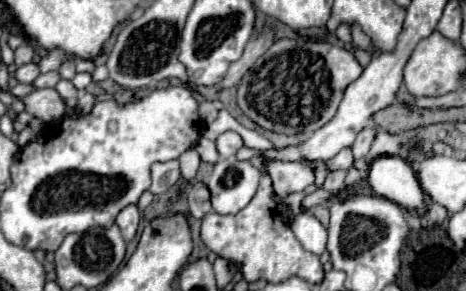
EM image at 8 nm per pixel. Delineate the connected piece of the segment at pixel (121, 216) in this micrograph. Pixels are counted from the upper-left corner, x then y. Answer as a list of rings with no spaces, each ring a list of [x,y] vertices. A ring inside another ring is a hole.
[[[136,205],[124,207],[124,209],[118,213],[118,217],[116,217],[116,225],[120,227],[122,237],[124,237],[126,241],[134,239],[136,231],[138,231],[138,225],[140,225],[140,211],[138,211],[138,207],[136,207]]]

